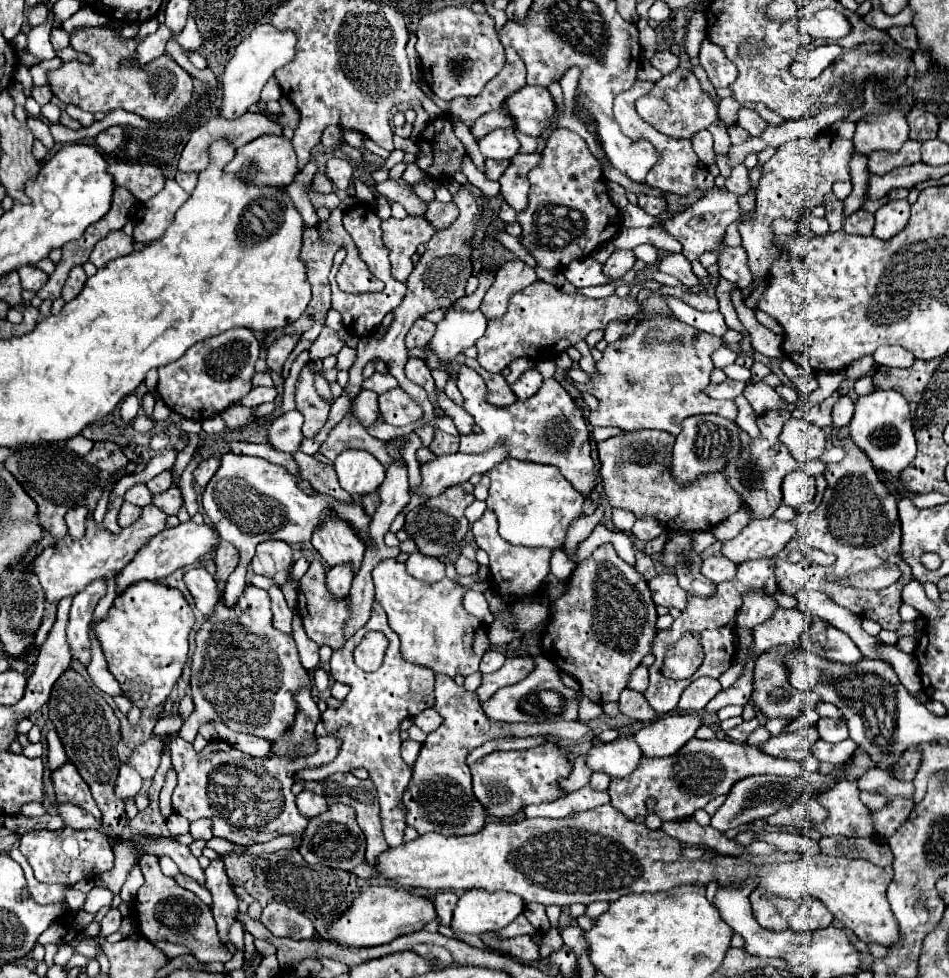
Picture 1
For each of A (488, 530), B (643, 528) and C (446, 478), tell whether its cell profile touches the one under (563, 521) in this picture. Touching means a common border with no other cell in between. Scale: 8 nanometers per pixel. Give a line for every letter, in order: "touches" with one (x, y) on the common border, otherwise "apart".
A: touches (509, 541)
B: apart
C: touches (496, 464)

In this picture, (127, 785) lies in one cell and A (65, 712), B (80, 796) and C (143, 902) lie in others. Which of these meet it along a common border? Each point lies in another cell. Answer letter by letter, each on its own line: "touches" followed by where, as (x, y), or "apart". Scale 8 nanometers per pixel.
A: touches (115, 783)
B: apart
C: apart

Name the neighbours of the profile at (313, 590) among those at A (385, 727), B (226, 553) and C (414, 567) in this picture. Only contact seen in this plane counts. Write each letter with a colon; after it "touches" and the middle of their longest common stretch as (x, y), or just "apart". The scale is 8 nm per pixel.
A: touches (340, 648)
B: apart
C: apart

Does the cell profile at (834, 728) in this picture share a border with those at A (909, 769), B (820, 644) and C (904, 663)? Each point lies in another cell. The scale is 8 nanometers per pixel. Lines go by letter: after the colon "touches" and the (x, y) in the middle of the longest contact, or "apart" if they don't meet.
A: apart
B: apart
C: apart

